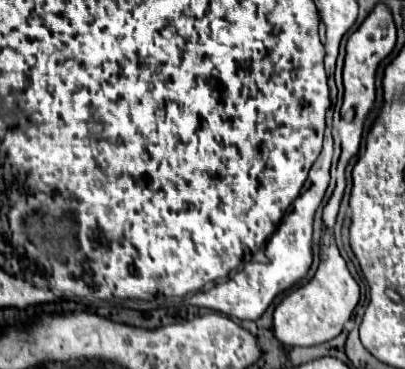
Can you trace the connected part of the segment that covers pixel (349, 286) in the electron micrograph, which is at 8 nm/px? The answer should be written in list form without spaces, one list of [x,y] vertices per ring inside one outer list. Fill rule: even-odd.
[[[335,244],[328,246],[326,250],[326,258],[324,261],[320,261],[318,265],[318,271],[314,275],[312,281],[308,281],[306,285],[294,289],[274,311],[274,335],[278,337],[280,343],[286,343],[286,345],[318,345],[318,343],[326,343],[330,339],[334,339],[336,335],[340,335],[340,331],[344,329],[344,323],[350,319],[354,307],[358,305],[360,301],[360,287],[358,283],[354,281],[354,277],[350,275],[348,271],[348,265],[346,261],[342,259],[342,256]]]

